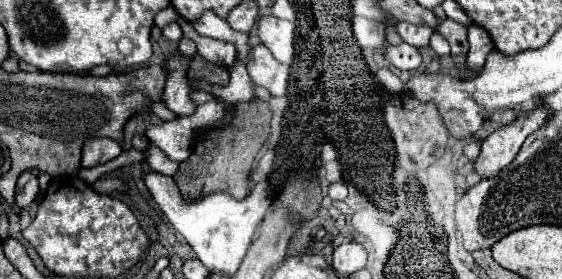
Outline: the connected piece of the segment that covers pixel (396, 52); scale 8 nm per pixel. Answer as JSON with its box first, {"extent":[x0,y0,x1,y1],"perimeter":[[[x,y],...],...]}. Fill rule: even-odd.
{"extent":[385,44,421,70],"perimeter":[[[399,44],[399,46],[387,46],[385,56],[389,58],[389,62],[399,68],[399,70],[417,70],[421,64],[421,54],[415,46],[409,44]]]}

